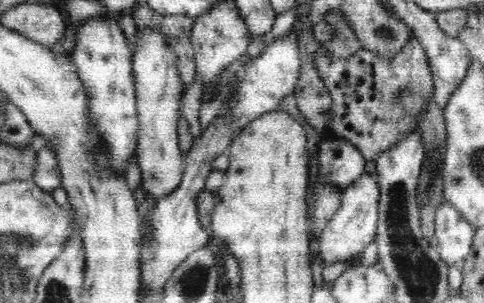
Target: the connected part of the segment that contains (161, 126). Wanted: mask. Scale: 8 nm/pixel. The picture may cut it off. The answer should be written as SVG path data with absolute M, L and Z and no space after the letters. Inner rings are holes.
M144 28L137 30L136 44L131 55L133 76L135 79L135 98L137 99L137 112L139 117L137 159L142 171L142 181L147 197L164 197L176 190L183 179L185 171L185 158L179 149L178 120L182 111L182 98L184 96L184 82L180 81L177 65L178 56L174 48L164 39L164 34L158 28Z

